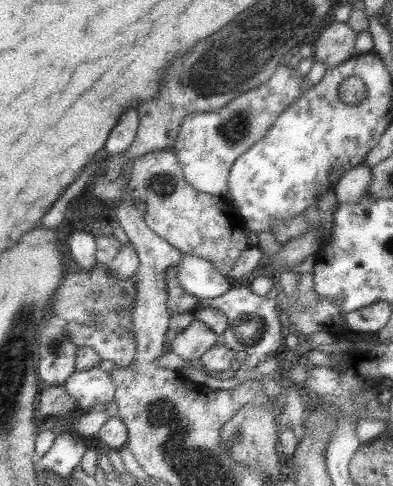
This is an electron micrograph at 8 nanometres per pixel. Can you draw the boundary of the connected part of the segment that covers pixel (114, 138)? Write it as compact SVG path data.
M134 107L126 108L119 119L114 123L112 130L107 134L105 143L103 144L104 152L108 156L121 153L130 146L133 141L139 116L136 114Z

